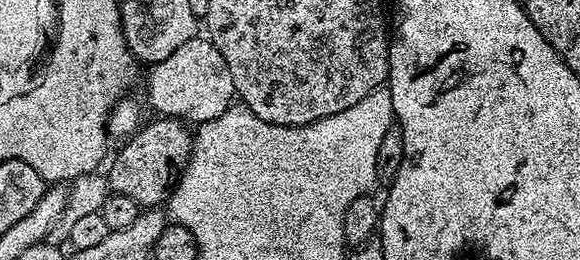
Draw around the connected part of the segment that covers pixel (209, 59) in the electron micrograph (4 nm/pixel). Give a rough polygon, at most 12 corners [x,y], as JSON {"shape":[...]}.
{"shape":[[210,39],[158,61],[147,96],[164,117],[216,120],[236,99]]}

